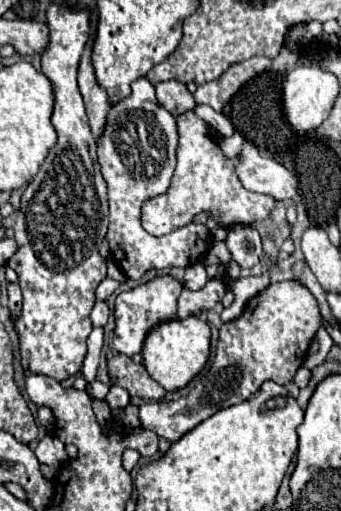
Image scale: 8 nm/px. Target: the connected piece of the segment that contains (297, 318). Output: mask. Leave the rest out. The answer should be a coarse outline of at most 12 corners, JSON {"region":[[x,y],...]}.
{"region":[[277,282],[221,326],[183,398],[139,406],[177,442],[265,380],[289,384],[321,328],[315,296]]}

